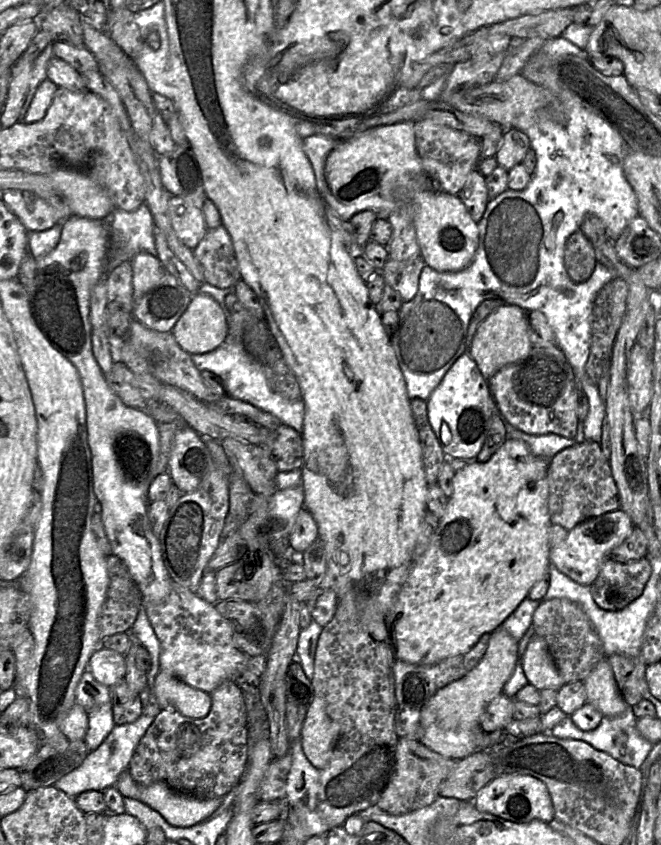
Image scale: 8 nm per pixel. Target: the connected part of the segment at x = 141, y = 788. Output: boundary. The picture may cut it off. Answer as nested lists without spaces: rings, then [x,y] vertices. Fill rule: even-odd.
[[[129,767],[119,775],[115,785],[123,797],[129,797],[143,802],[160,813],[169,824],[178,827],[190,827],[205,821],[222,803],[222,797],[199,799],[179,793],[162,782],[141,785],[132,778]]]

